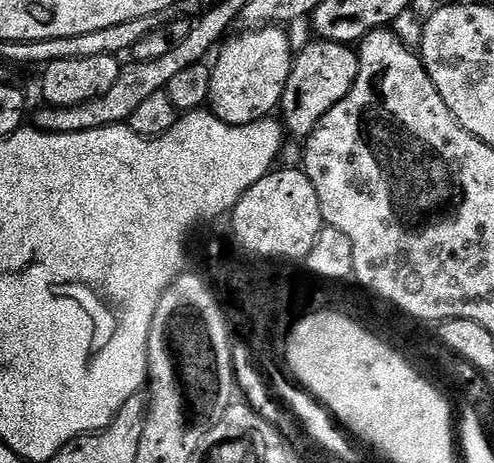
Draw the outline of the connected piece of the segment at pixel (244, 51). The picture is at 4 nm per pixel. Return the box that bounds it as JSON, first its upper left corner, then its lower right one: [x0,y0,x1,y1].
[209,25,295,125]

